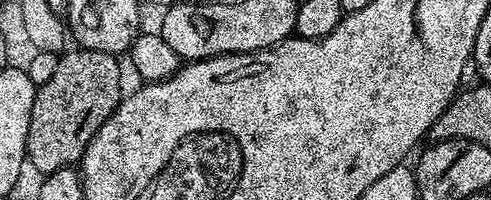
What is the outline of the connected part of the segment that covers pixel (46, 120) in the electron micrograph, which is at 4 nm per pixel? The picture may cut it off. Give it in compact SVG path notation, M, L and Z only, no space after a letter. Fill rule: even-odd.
M72 47L60 57L54 76L39 85L30 111L26 161L47 175L75 166L90 139L120 105L120 65L111 53Z

